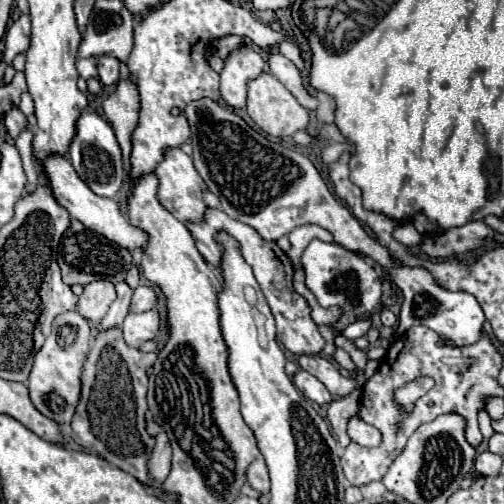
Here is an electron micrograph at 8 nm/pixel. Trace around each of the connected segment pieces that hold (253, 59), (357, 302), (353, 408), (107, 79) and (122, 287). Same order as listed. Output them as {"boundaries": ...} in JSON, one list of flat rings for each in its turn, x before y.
{"boundaries":[[[247,44,233,52,225,60,225,68,221,72,221,98,233,110,241,110,247,106,247,80,263,74,267,62]],[[313,240,305,252,303,252,303,268,305,268,305,284,315,294,317,302,321,306,341,306,343,316,333,326,335,332,341,332,347,324,371,316,371,312,381,304,381,284,379,274,371,264,367,264,363,258,359,258,355,252,331,242]],[[355,390,349,396,333,400,327,410,327,418,329,418,333,432,337,434,337,440,343,448,347,448,351,444,351,438,347,434,347,424,353,416,359,414,359,396,361,396,361,390]],[[101,56,99,58,99,80,103,82,103,86,113,86,119,78,119,60,115,60,113,56]],[[119,282,119,284,115,284,115,288,117,288,117,300,111,304,107,316,101,320,99,330,105,330,105,328,111,328,111,326,123,324,125,316,129,314,131,292,133,292,133,288,131,288,127,282]]]}

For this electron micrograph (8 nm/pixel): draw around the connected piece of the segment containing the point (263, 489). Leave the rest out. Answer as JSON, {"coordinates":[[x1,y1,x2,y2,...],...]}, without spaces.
{"coordinates":[[259,456,249,468,247,468,247,482,251,484,251,488,259,490,261,494,269,494,271,488,271,480,269,480,269,472,267,472,267,464,263,460,263,456]]}

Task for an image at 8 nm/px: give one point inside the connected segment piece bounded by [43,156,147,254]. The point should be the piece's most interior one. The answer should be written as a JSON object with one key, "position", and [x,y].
{"position":[103,215]}

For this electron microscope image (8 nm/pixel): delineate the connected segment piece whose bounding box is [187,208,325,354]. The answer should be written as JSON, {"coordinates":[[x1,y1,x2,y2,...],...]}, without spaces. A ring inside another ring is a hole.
{"coordinates":[[211,208,205,214,205,222,201,224,187,224,187,228,191,230,199,252,203,254,203,258,207,260,209,266,213,266,219,272,219,256,223,256,223,250,219,248,219,240,215,240,215,232,227,232,231,234,243,252,243,260,247,260,247,264,253,268,255,280,261,286,261,292,273,312,275,324,277,324,277,340,293,354,319,354,325,346,323,336,319,334,319,326,313,322,311,318,311,308,307,304,307,300,303,296,299,296,293,288,293,264,287,258,287,254,277,246,277,242,267,242,259,236,259,232,255,232,255,228,233,220,231,216,227,216,223,210,219,208]]}

